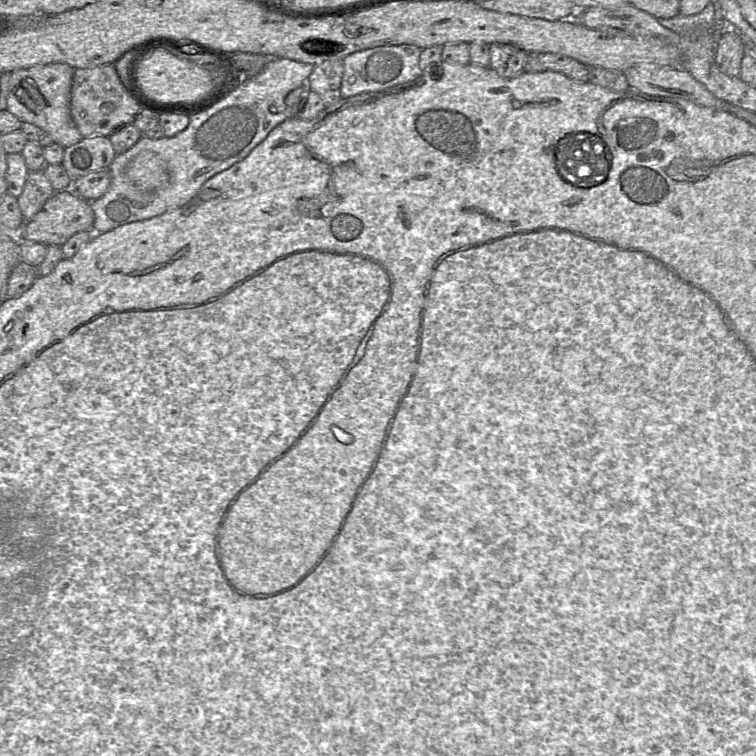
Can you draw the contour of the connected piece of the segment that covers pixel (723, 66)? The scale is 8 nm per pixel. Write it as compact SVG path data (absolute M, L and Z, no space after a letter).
M734 29L723 31L715 54L717 68L727 76L739 76L741 60L744 53L745 44L740 34Z

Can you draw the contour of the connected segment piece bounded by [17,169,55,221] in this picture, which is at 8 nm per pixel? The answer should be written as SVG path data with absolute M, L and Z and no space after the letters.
M43 169L29 172L23 192L17 197L24 220L31 220L54 193Z

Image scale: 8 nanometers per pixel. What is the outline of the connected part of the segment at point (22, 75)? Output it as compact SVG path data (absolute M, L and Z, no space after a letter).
M64 63L35 65L11 72L7 110L22 122L34 124L47 132L64 148L78 143L83 137L70 113L72 80L75 69Z

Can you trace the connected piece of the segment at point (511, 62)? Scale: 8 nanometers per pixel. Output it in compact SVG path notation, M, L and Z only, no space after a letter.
M490 44L490 65L503 78L513 78L524 72L528 53L511 44Z

